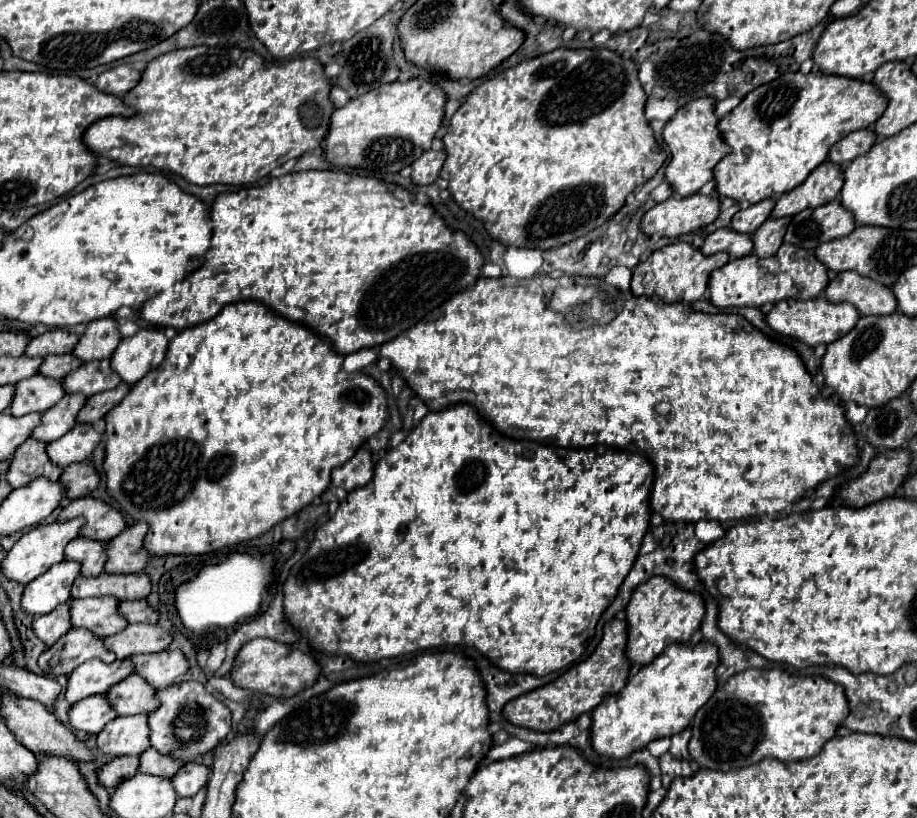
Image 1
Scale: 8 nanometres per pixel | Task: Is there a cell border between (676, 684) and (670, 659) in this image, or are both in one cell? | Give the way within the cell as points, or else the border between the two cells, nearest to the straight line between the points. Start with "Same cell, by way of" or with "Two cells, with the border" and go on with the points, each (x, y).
Same cell, by way of (674, 682), (677, 666)

